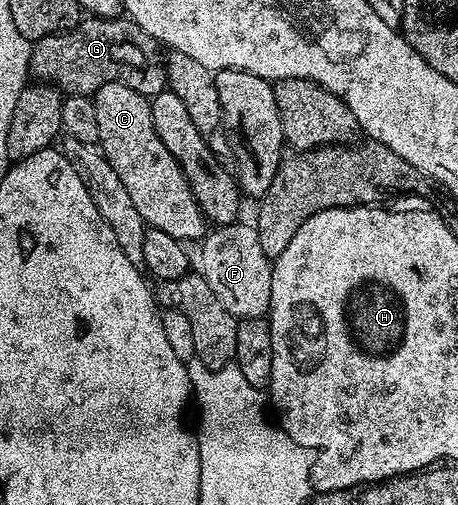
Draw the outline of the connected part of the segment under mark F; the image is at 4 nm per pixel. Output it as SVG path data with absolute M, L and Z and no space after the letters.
M236 223L212 228L202 238L203 250L199 253L201 276L213 287L213 295L225 303L225 311L229 311L237 319L244 317L263 317L271 308L272 258L261 251L261 243L257 239L254 224Z

